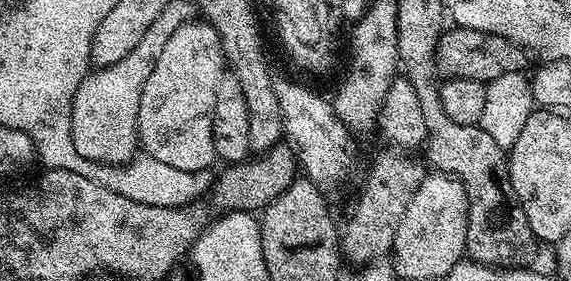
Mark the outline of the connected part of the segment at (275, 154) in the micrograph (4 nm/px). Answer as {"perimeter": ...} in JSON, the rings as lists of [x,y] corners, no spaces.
{"perimeter":[[[289,144],[276,145],[247,161],[226,164],[221,168],[223,170],[216,174],[208,191],[208,199],[210,198],[218,212],[261,212],[272,200],[276,200],[276,196],[280,196],[280,192],[287,190],[300,174],[298,157],[294,155],[294,148]]]}

